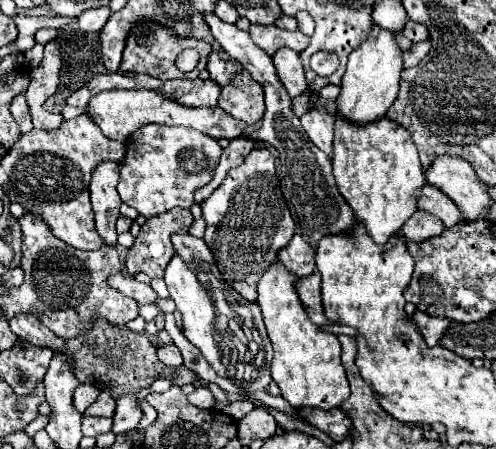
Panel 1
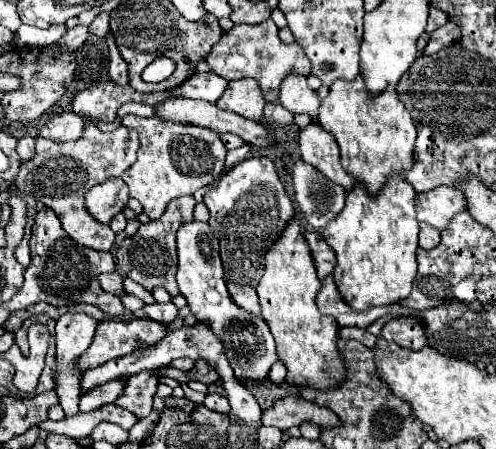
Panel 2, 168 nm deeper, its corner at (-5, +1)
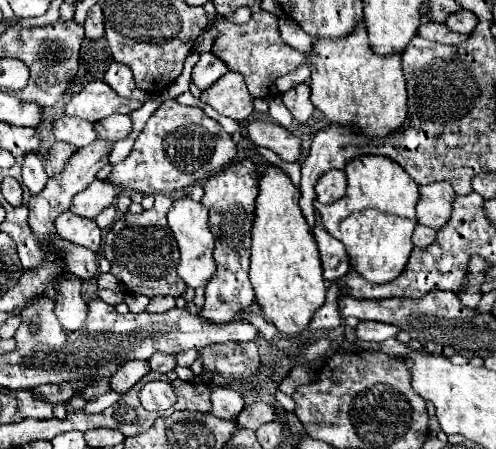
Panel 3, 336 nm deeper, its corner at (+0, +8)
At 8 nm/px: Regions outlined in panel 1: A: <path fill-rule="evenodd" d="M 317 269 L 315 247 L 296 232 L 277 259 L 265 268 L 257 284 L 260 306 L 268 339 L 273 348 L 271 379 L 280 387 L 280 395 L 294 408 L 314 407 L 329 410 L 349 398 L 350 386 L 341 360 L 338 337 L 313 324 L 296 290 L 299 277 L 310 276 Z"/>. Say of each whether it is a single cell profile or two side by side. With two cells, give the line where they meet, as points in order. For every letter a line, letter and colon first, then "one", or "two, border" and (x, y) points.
A: two, border (276, 259), (287, 268), (298, 277)

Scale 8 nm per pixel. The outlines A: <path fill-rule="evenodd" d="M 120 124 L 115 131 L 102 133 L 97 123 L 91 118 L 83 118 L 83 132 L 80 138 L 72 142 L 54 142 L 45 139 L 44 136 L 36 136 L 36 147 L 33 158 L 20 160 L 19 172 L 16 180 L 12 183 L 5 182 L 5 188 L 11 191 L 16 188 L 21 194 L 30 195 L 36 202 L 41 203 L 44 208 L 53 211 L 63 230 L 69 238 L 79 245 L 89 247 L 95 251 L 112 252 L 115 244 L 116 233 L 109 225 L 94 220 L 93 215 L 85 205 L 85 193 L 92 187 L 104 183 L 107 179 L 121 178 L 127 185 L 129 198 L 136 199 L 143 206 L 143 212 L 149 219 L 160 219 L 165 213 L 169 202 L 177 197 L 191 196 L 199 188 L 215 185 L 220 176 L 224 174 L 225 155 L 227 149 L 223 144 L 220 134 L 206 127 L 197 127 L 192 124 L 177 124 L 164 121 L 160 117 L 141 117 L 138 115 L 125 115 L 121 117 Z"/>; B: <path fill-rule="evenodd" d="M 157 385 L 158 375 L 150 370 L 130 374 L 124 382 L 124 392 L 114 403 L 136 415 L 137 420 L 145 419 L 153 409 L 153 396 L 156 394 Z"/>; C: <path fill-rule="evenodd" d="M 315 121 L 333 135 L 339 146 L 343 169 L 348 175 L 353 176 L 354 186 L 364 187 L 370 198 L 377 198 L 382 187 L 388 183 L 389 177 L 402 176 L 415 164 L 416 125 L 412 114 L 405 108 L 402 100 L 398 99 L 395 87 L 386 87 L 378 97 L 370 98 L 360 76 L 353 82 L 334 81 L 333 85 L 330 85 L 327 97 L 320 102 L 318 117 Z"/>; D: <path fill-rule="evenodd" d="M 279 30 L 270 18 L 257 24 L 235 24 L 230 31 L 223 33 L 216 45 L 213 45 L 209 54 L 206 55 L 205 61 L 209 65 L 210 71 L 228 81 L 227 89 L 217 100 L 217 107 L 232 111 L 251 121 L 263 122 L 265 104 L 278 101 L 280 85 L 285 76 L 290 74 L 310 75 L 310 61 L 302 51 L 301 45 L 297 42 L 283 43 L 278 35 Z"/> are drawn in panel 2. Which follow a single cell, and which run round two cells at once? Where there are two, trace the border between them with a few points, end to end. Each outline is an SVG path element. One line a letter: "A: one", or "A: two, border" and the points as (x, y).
A: two, border (121, 125), (132, 128), (137, 133), (139, 141), (135, 160), (123, 172), (121, 177)
B: one
C: one
D: two, border (228, 82), (245, 76), (252, 77), (258, 83), (261, 94), (266, 101)

